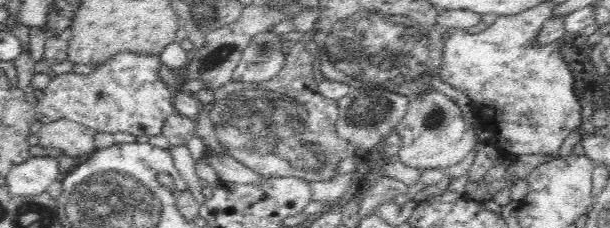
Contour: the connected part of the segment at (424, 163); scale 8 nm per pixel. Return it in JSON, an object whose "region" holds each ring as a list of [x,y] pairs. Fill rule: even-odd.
{"region":[[[427,89],[423,93],[412,94],[405,117],[397,123],[393,131],[402,139],[397,153],[400,161],[413,168],[448,169],[467,157],[467,153],[478,143],[475,125],[466,125],[462,111],[453,100],[437,90]]]}

